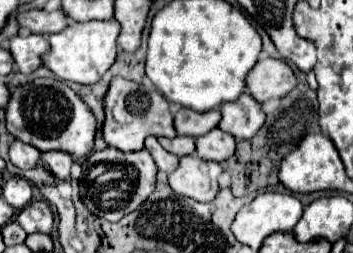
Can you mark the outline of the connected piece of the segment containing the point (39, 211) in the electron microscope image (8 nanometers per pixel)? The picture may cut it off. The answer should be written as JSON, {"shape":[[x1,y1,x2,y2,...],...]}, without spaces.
{"shape":[[36,200,36,202,30,202,28,206,24,206,18,212,16,222,24,228,26,234,32,234,32,232,50,234,52,224,54,224,54,214,52,214,48,202]]}

